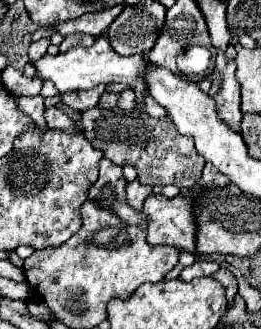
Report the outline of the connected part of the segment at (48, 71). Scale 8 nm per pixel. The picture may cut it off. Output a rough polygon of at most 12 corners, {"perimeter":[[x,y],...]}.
{"perimeter":[[104,34],[32,62],[60,92],[120,82],[142,98],[142,54],[120,56]]}

